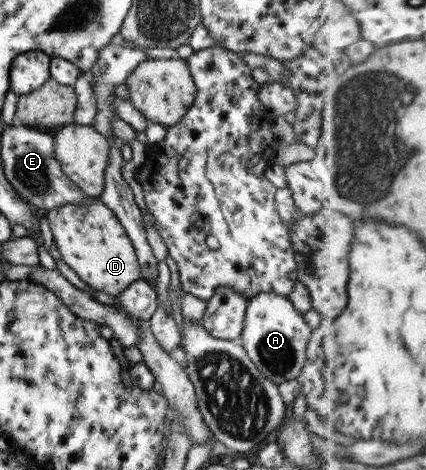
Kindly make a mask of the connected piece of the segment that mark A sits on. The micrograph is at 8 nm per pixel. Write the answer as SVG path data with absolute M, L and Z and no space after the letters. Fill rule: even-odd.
M260 292L247 304L244 328L239 340L257 369L277 385L298 378L304 366L306 347L313 332L314 320L295 309L287 296Z

